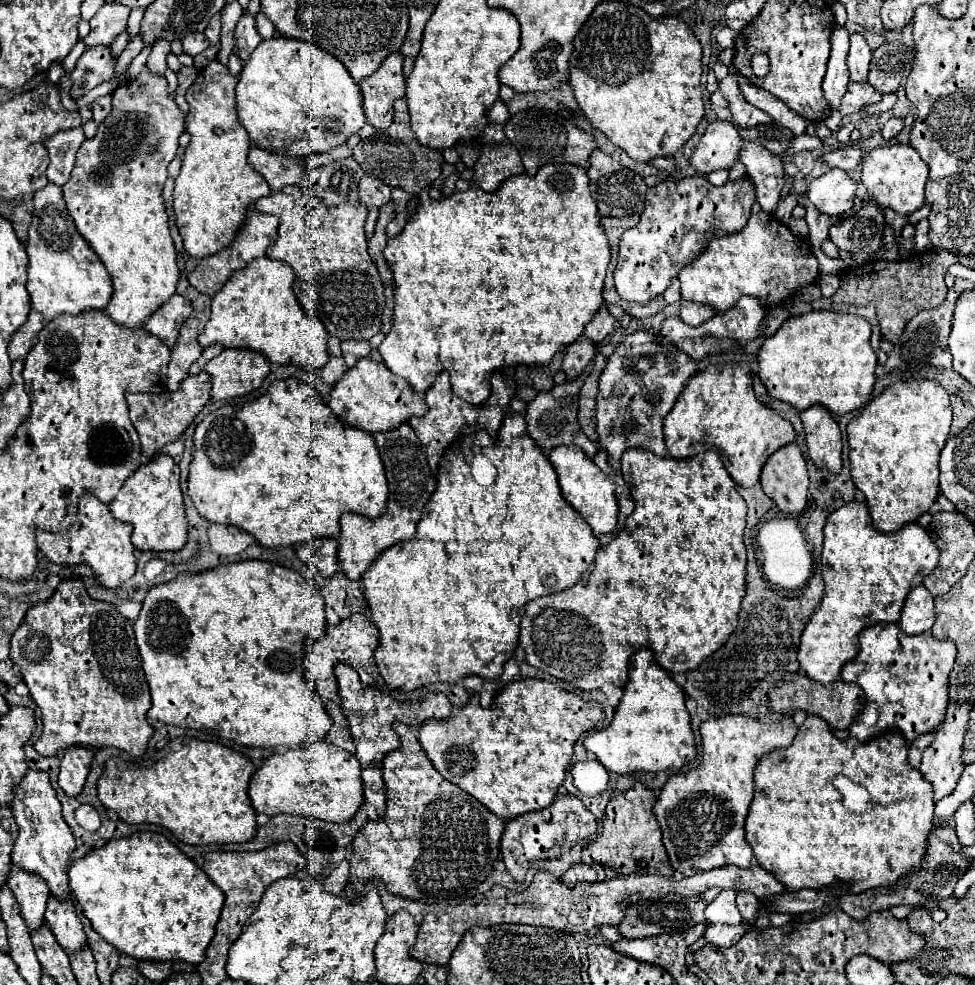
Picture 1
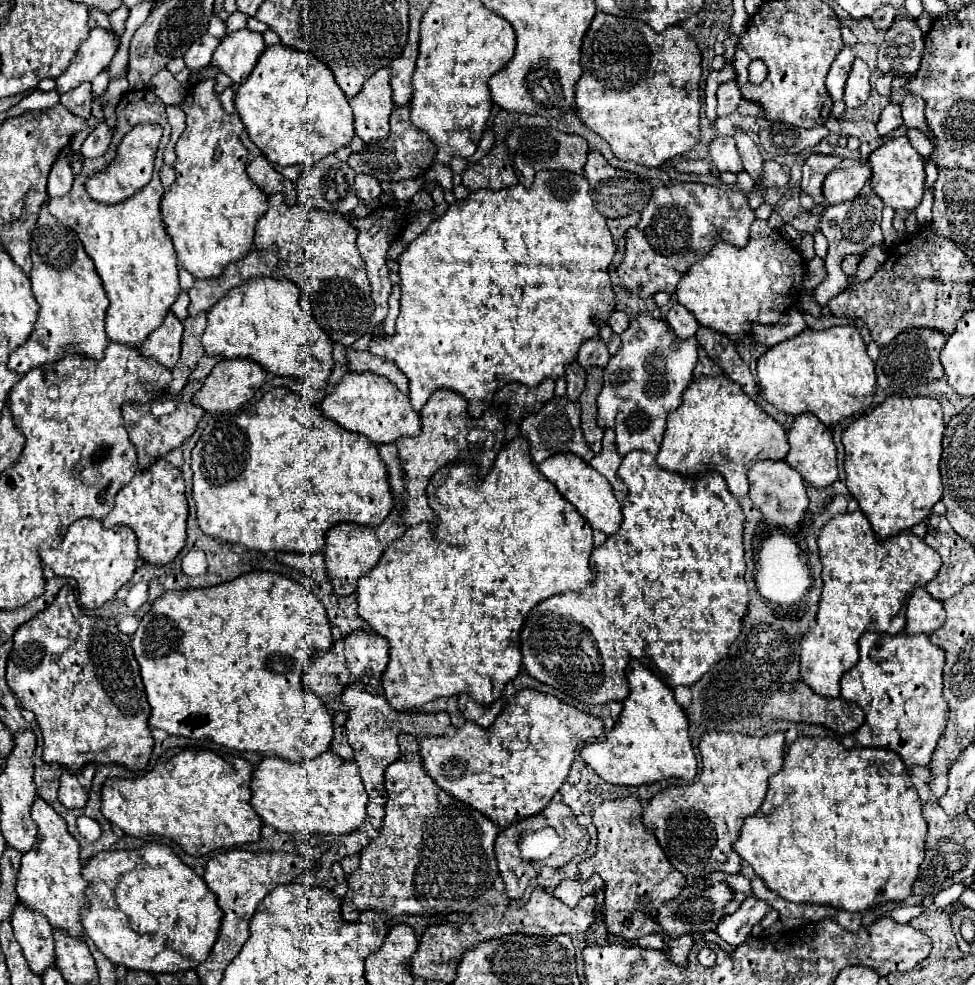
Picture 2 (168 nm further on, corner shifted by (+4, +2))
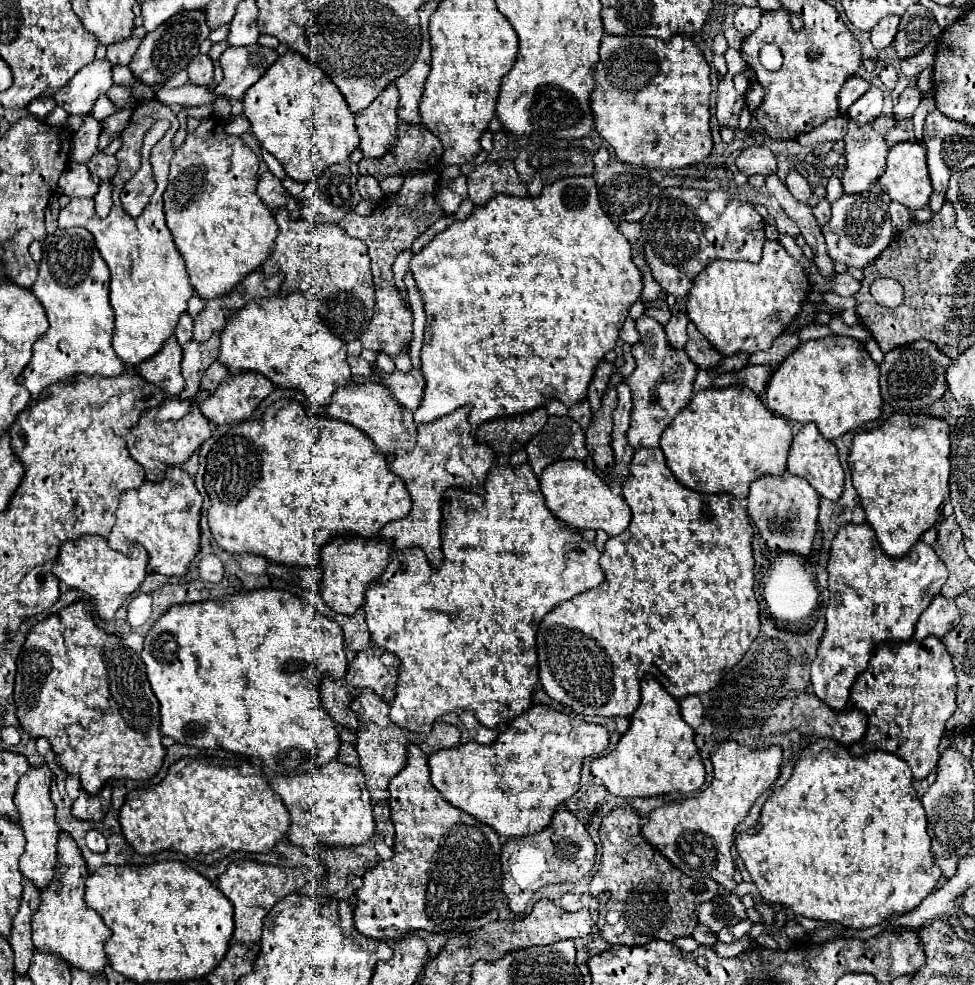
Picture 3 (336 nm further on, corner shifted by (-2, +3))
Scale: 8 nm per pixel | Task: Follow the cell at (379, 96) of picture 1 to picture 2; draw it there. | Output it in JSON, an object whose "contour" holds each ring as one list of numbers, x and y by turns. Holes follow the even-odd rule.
{"contour":[[378,69,376,75,364,83,362,91,350,99,354,109,354,129,364,143,384,139,390,133,388,119,394,109,390,79,390,69]]}

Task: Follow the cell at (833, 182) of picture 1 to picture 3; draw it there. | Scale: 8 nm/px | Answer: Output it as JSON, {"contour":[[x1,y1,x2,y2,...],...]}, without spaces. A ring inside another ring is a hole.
{"contour":[[848,120,848,134,844,142,844,194,866,192,886,170,888,146,872,126,858,126,852,120]]}

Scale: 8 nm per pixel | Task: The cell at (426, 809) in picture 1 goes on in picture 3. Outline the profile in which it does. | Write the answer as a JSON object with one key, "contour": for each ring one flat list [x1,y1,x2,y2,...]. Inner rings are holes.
{"contour":[[414,744,408,746,406,768,390,780,388,790,388,806,396,828,394,858,364,876,364,884,356,892,356,930,386,942,402,940,414,930,432,934,470,932,472,920,480,920,504,902,498,834,442,800,430,784,428,758]]}

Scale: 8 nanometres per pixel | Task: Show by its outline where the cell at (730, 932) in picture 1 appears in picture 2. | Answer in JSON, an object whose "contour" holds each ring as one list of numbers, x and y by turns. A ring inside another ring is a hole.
{"contour":[[746,897,736,913,720,919,720,925,716,927,716,933,718,933,720,939,724,939,732,947,736,947,736,945,746,941,752,927,756,923,760,923,766,917,766,913,770,913,770,911,772,911,770,903,766,903,758,897]]}

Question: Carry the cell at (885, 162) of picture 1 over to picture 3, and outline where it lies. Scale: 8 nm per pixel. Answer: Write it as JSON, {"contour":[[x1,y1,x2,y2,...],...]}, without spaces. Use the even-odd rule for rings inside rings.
{"contour":[[900,142,888,152,888,168,878,178,882,190,908,210,926,208,932,184,926,168,926,150,918,142]]}

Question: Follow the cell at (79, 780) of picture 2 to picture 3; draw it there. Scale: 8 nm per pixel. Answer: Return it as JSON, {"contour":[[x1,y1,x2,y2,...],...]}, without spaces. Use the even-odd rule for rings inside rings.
{"contour":[[106,786,100,794,90,796,88,792,80,790,78,800,74,800,72,806,72,814,78,820,90,820,90,822,102,822,106,812,110,810,110,802,112,802,112,788]]}

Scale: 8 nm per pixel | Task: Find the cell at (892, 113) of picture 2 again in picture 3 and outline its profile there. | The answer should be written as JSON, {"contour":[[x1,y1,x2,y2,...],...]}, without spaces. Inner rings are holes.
{"contour":[[914,84,914,86,908,86,908,88,900,94,898,104,894,106,894,118,896,118,896,120,906,120,906,118,910,118,912,112,918,108,920,100,922,100,922,94,920,94,918,86,916,86,916,84]]}

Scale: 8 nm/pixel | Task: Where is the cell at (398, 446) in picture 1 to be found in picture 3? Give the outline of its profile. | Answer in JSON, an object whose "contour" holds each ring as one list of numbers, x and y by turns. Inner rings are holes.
{"contour":[[338,536,330,540,322,552,320,552,320,566,322,566,322,600,326,606,330,606,334,612,352,616,362,604,364,604,364,594,370,582,378,580,380,572,386,570,390,562,390,550,392,544,372,538,364,540,358,536]]}

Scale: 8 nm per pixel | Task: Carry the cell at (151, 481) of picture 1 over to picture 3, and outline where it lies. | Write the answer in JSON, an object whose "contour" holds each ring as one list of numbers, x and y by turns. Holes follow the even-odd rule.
{"contour":[[170,468,162,482,144,482,138,490,122,494,108,544,116,552,126,552,128,544,140,544,148,552,152,572,184,576,200,550,200,510,202,496,194,480,182,468]]}

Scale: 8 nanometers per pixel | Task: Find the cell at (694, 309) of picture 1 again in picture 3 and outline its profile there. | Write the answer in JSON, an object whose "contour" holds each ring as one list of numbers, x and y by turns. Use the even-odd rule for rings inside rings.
{"contour":[[684,312,670,316,668,324,664,326,664,332,666,332,666,338,672,348,684,348,686,345,686,340,688,340,686,326,688,326,688,316]]}

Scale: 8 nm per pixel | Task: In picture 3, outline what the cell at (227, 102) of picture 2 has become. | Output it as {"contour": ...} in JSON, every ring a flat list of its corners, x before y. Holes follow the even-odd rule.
{"contour":[[238,116,238,118,232,118,232,122,228,122,224,130,228,134,232,134,232,136,240,136,240,134,244,134,244,132,250,130,250,122,244,116]]}

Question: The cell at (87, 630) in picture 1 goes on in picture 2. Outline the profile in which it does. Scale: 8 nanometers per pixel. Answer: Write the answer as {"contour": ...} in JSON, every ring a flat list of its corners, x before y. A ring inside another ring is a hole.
{"contour":[[56,597,48,609,20,625,14,633,14,647,8,657,6,681,18,701,36,715,44,739,42,759,60,763,76,773,86,763,120,763,128,769,148,765,154,737,150,735,150,705,140,679,140,667,134,659,130,637,124,635,108,617,84,615,80,605,66,597]]}

